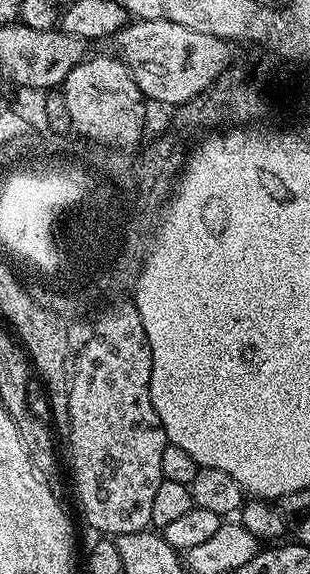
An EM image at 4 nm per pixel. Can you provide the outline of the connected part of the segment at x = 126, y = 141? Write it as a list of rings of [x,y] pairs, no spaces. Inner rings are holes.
[[[87,56],[86,60],[81,61],[70,72],[68,79],[62,82],[60,90],[67,99],[73,132],[87,137],[90,141],[107,141],[108,144],[114,145],[113,147],[130,147],[138,140],[139,130],[148,125],[148,119],[146,119],[147,102],[143,98],[140,87],[132,79],[128,67],[117,56]]]

